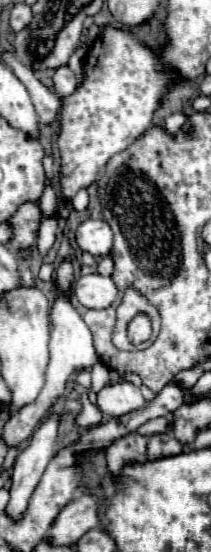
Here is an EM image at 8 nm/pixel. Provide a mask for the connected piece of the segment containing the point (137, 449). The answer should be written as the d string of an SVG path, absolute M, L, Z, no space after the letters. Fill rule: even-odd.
M128 434L126 438L120 438L106 452L108 472L112 476L120 474L122 468L128 464L144 464L144 462L146 462L146 438L138 434Z

